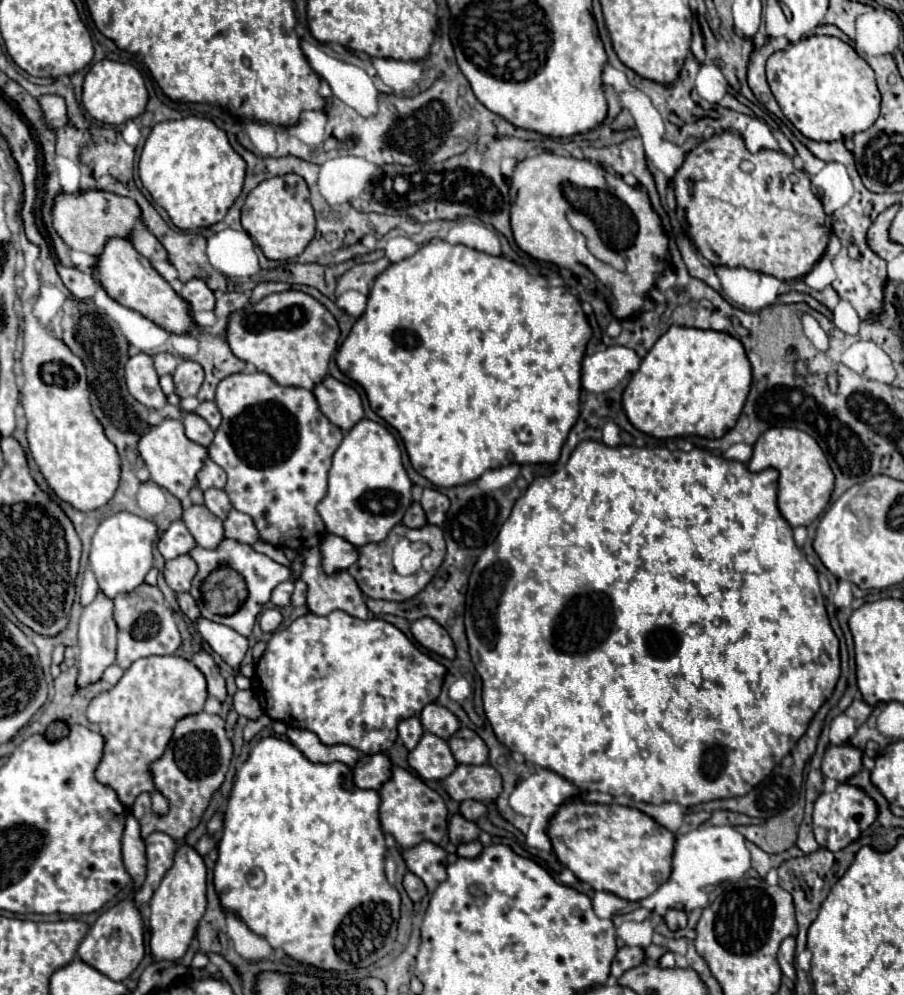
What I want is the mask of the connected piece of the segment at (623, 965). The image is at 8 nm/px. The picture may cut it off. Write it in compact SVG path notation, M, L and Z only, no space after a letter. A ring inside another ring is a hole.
M622 946L618 948L618 954L612 962L612 970L610 970L610 976L612 978L620 978L620 974L624 974L626 970L634 968L634 966L640 966L644 962L644 952L642 948L630 948L630 946Z

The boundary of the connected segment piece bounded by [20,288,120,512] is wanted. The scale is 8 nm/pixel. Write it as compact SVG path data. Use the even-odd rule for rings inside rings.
M24 288L24 386L20 390L20 400L26 414L30 454L46 484L60 500L68 502L74 510L90 512L102 508L114 496L120 478L120 458L116 446L104 438L104 430L92 414L84 364L32 316L32 298L34 296L26 296Z

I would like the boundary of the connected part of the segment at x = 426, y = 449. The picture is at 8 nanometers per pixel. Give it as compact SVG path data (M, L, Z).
M432 240L420 246L414 256L390 264L376 278L368 294L366 310L352 326L348 338L342 342L336 354L336 364L342 374L364 388L370 408L400 434L414 470L428 478L434 486L452 488L476 482L486 470L510 464L554 464L558 460L560 448L566 442L566 436L576 424L580 412L580 362L584 358L590 336L592 328L586 320L586 314L582 312L580 302L566 288L548 286L542 276L530 276L524 266L514 264L504 256L488 256L464 244Z

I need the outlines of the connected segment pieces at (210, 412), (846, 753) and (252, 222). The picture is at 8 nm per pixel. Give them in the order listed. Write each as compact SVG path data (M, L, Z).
M206 400L200 402L200 406L194 410L194 414L204 418L212 430L216 430L216 426L220 424L220 412L216 410L214 402L206 402Z
M850 744L844 746L828 746L824 760L822 760L822 772L826 778L832 778L836 782L846 782L858 770L862 768L862 754Z
M296 174L264 180L248 194L242 206L240 222L268 260L290 260L298 256L314 238L314 212L308 198L308 186Z

